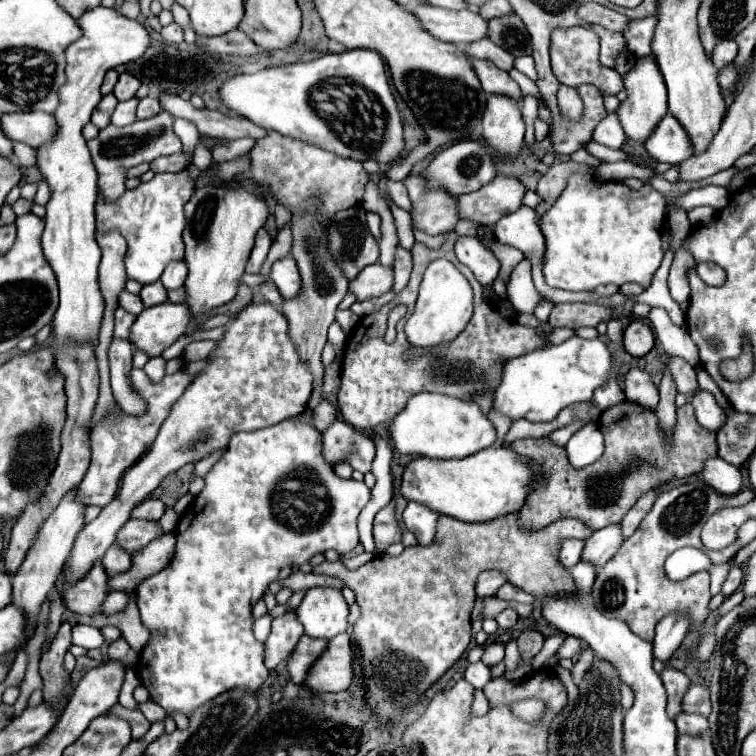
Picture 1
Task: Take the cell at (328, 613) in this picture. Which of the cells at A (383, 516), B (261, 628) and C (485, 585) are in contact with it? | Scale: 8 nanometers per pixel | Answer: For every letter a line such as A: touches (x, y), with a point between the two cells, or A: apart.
A: apart
B: apart
C: apart

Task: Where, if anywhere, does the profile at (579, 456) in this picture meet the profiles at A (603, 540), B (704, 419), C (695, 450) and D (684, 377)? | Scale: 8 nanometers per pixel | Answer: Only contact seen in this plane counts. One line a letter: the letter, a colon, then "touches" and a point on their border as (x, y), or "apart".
A: apart
B: apart
C: touches (591, 463)
D: apart

